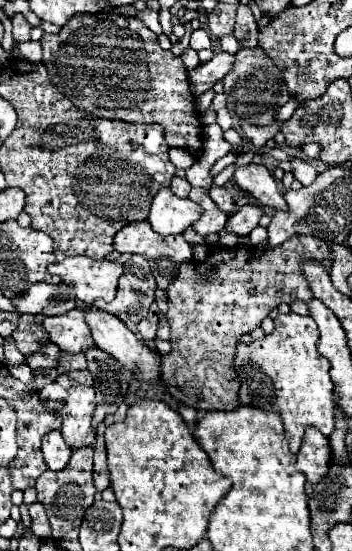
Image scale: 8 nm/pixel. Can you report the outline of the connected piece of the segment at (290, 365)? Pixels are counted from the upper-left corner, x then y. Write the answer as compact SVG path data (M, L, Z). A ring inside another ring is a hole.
M288 313L274 319L274 331L270 335L250 343L240 341L236 345L234 367L240 379L240 403L278 413L284 421L292 453L298 451L306 427L316 427L324 435L334 431L332 379L328 375L330 363L316 351L316 339L318 325L310 315L300 317L296 313Z

